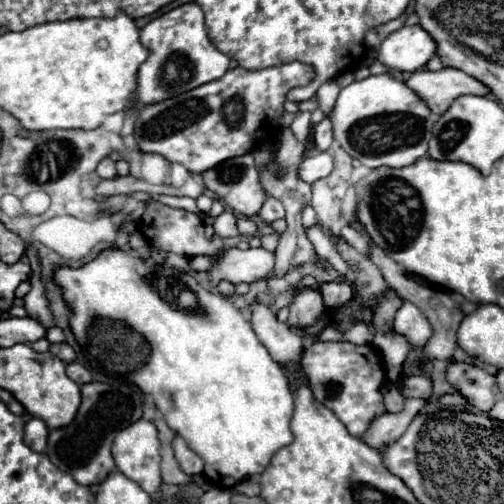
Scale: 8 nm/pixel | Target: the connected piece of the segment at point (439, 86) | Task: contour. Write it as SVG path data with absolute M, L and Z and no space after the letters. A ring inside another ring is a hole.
M442 68L438 72L418 70L408 80L408 86L428 102L430 110L436 116L442 116L456 98L474 94L474 96L488 96L490 88L480 80L464 74L456 68Z

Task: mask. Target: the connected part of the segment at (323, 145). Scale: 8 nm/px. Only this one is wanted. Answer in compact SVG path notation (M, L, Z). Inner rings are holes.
M326 116L320 124L314 126L312 132L312 144L316 150L328 150L334 144L334 132L332 132L332 120Z

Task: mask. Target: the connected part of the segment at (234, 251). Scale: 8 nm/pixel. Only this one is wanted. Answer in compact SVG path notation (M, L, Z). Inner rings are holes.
M228 248L218 254L218 260L206 270L208 286L218 286L220 280L228 280L232 284L240 282L256 282L272 276L274 254L264 248Z

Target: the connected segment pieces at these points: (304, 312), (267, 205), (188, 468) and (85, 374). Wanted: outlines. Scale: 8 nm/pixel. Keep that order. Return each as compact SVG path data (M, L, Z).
M314 288L296 290L288 308L290 308L288 326L292 326L292 328L308 328L308 326L316 324L326 310L322 294Z
M268 198L268 200L264 202L264 206L260 208L258 216L260 216L260 220L262 220L264 224L270 226L272 222L284 218L284 206L282 206L282 202L276 200L276 198Z
M176 436L176 438L172 440L172 448L174 448L176 460L180 462L180 468L182 468L186 474L196 476L196 474L202 474L202 472L204 472L204 460L202 460L194 450L190 450L188 444L186 444L180 436Z
M70 362L70 364L66 366L66 374L68 374L74 382L78 382L78 384L86 384L86 382L92 380L90 370L84 368L80 362Z

